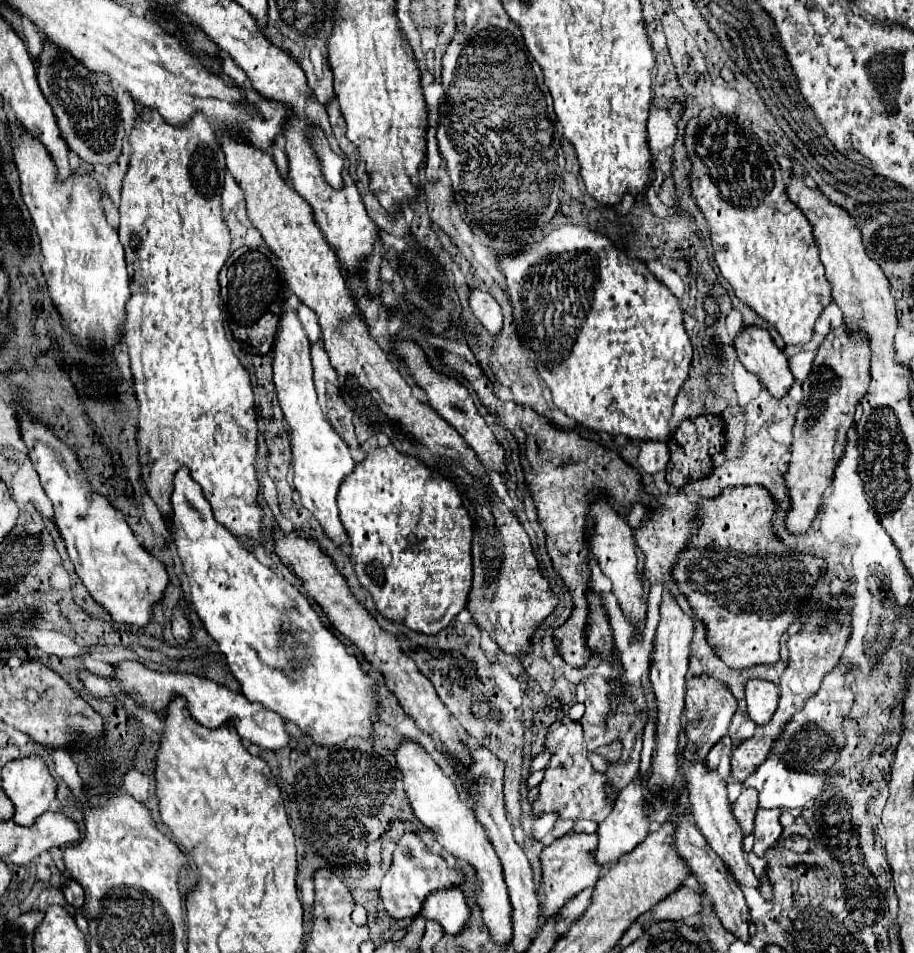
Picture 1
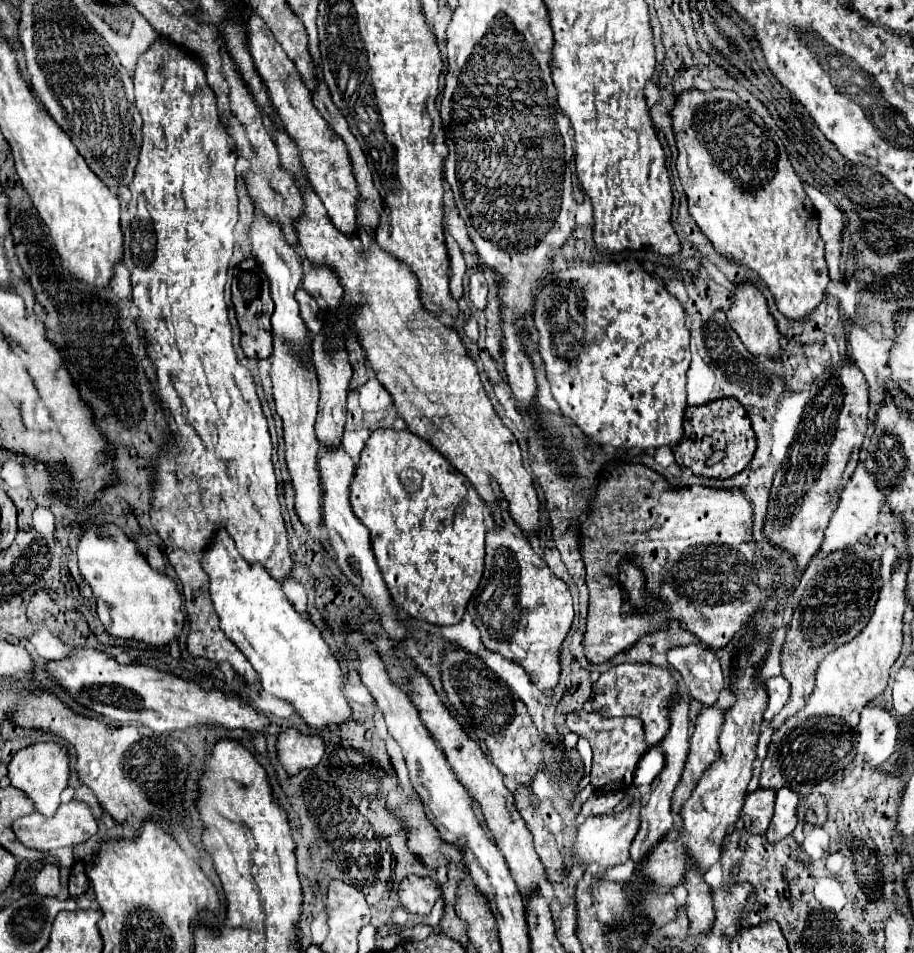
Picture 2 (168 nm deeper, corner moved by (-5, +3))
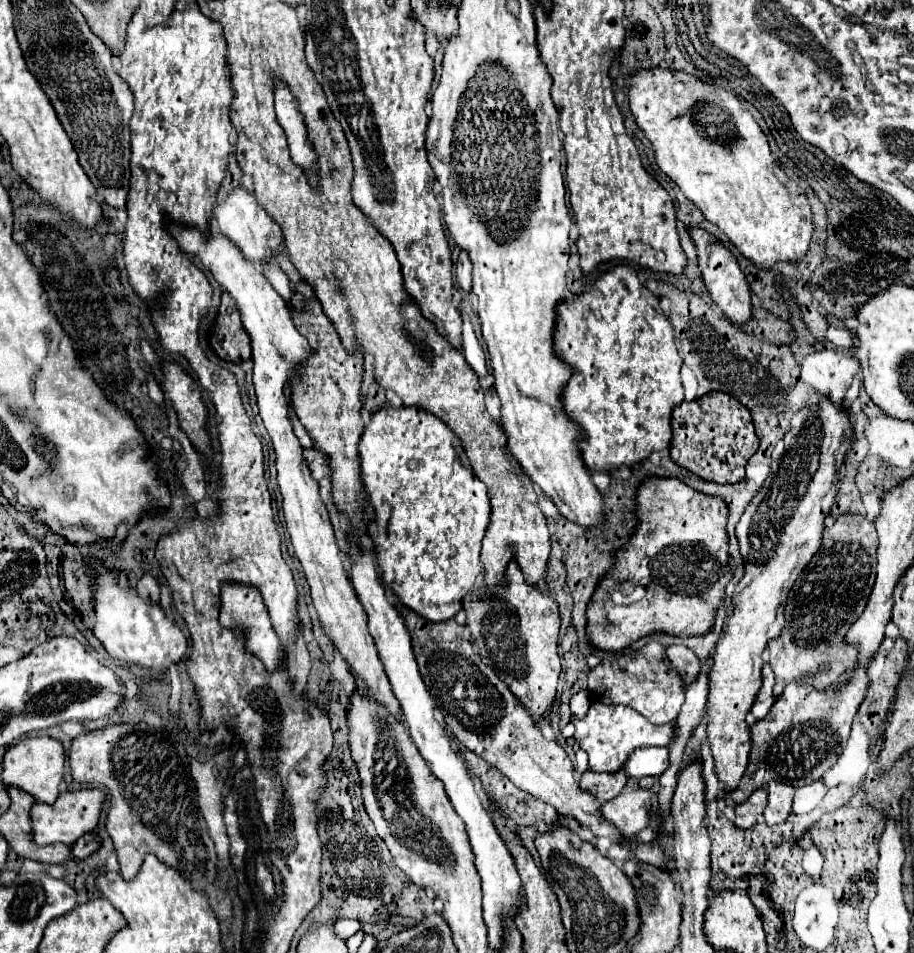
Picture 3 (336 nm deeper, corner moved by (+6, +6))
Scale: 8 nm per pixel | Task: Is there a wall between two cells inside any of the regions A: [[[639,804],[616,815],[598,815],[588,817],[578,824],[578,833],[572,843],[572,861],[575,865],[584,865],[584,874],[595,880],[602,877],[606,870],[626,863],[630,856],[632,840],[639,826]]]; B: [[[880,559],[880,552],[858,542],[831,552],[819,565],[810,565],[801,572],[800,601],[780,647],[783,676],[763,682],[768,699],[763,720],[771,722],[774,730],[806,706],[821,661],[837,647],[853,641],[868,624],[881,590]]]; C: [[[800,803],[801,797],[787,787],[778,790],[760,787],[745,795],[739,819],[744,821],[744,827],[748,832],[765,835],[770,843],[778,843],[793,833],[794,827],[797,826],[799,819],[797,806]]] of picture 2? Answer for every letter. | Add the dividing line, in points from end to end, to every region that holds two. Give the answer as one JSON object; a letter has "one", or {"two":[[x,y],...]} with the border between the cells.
{"A":"one","B":{"two":[[784,676],[790,686],[790,693],[782,708],[772,718],[772,721]]},"C":{"two":[[775,790],[772,815],[765,834]]}}

